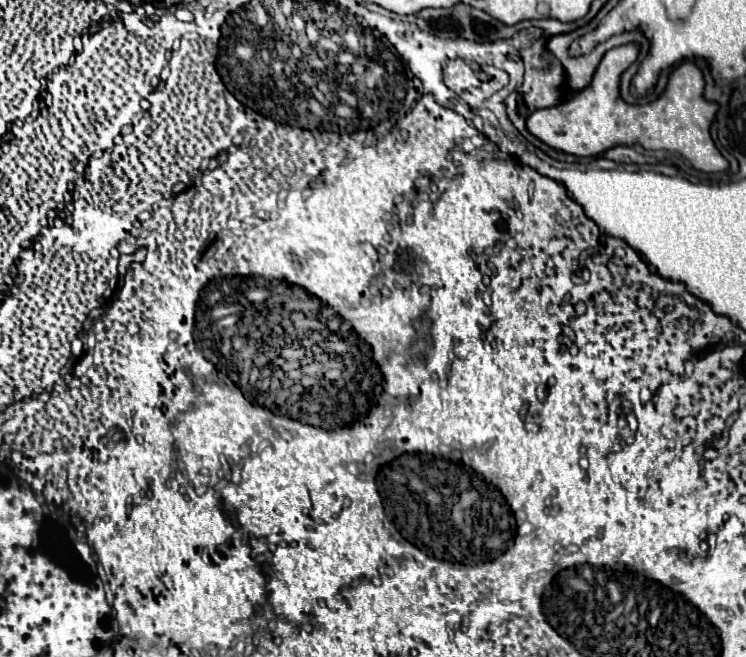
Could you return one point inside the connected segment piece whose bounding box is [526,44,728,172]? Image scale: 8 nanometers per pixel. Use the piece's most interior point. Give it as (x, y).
(597, 118)

